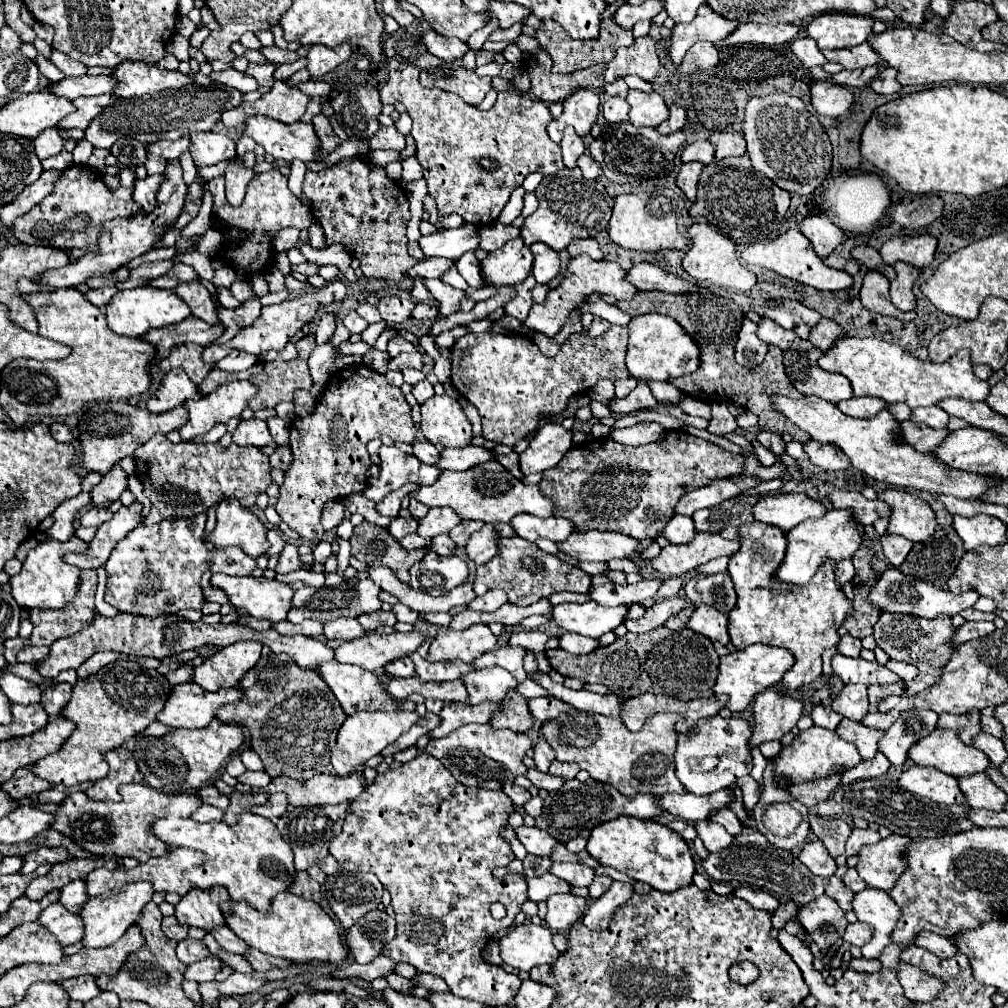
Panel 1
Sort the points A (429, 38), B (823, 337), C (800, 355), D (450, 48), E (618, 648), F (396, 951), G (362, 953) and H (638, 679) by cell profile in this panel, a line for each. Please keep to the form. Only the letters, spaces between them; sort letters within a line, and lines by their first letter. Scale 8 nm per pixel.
A D
B
C
E H
F
G

